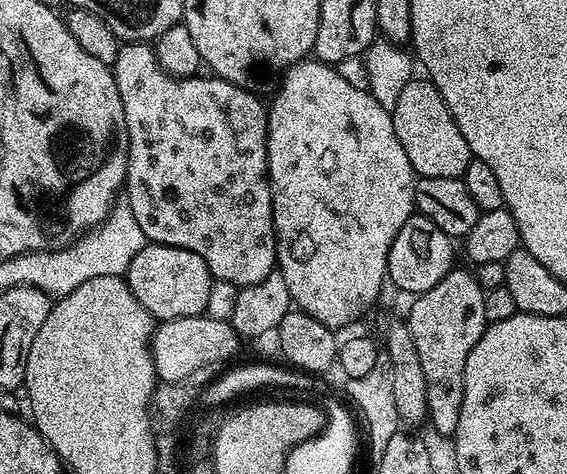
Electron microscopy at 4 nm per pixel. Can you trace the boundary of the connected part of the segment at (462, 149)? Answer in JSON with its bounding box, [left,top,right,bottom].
[389,78,473,178]

